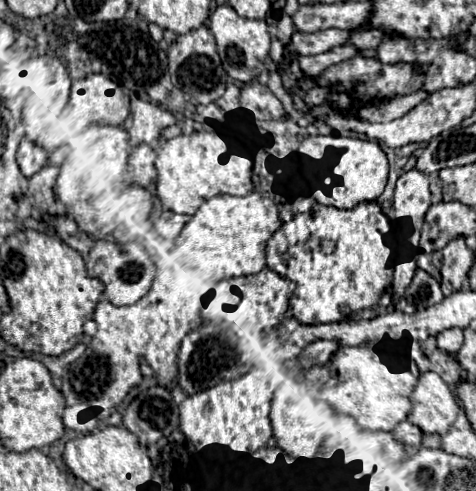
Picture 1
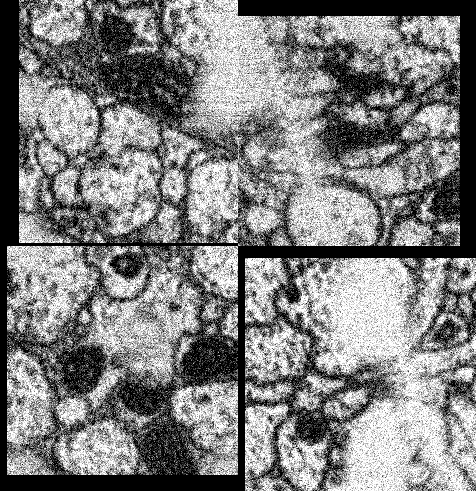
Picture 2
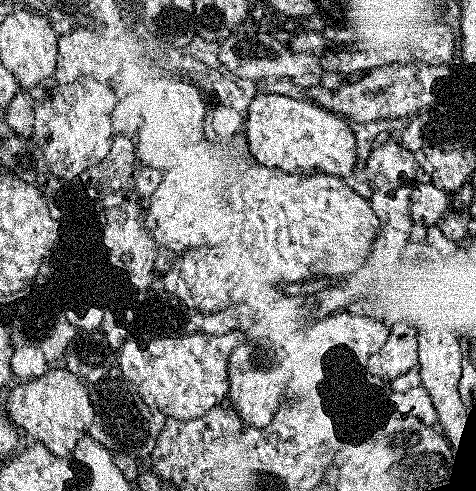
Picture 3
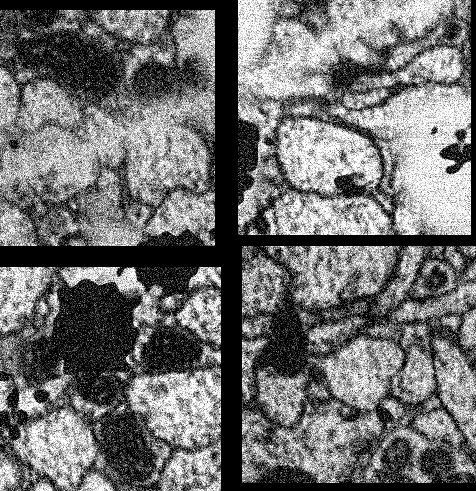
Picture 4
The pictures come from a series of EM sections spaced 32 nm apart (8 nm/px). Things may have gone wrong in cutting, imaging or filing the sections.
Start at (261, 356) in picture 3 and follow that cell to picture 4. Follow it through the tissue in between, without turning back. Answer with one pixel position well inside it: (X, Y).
(282, 377)

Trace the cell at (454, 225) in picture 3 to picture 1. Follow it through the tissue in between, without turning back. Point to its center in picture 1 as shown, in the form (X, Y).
(458, 260)

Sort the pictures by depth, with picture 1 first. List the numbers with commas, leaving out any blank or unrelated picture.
1, 2, 4, 3

